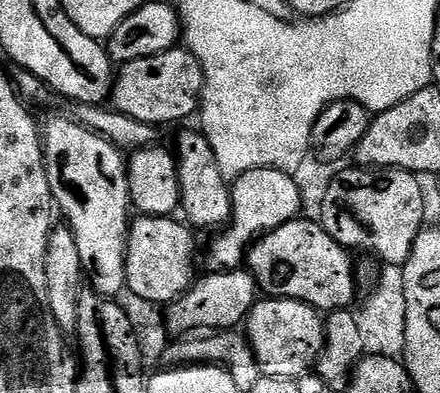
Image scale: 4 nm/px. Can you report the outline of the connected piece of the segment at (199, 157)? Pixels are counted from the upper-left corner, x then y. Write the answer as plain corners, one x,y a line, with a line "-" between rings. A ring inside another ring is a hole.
191,129
185,130
179,137
177,164
181,186
181,213
184,213
182,216
191,217
190,224
196,230
218,230
226,226
233,212
233,189
228,178
223,176
223,169
217,167
217,155
213,155
213,147
206,135
201,131
195,130
194,133

